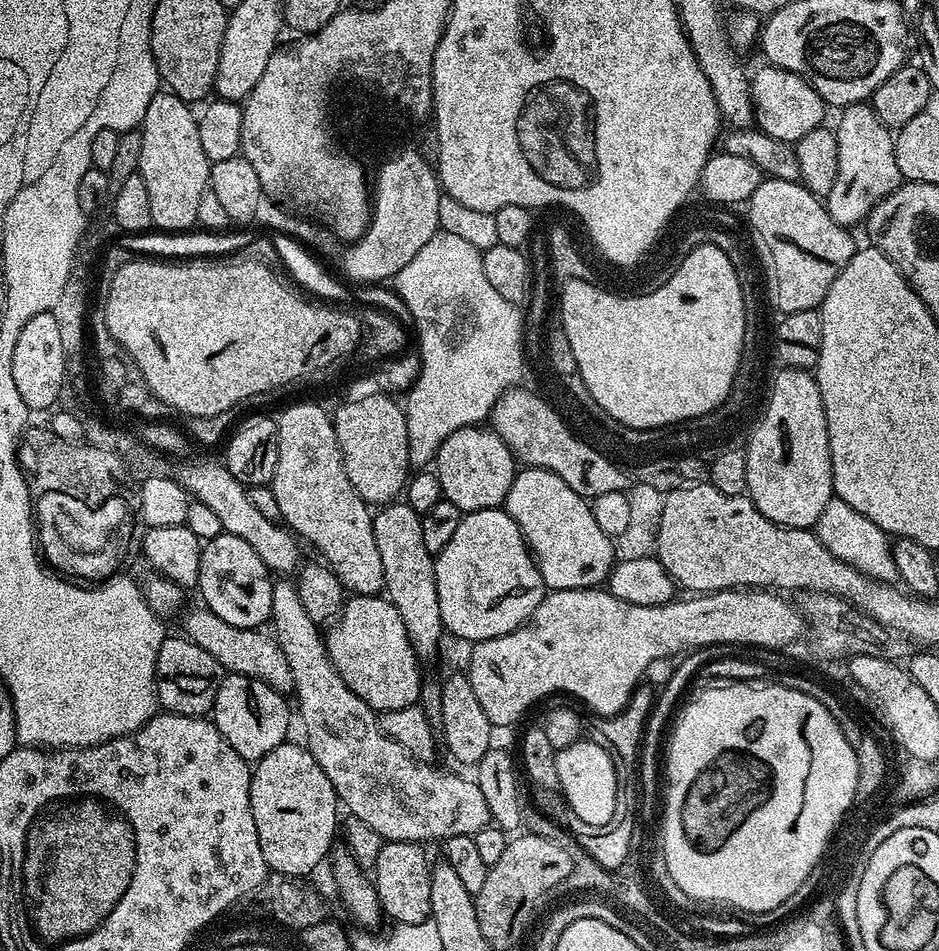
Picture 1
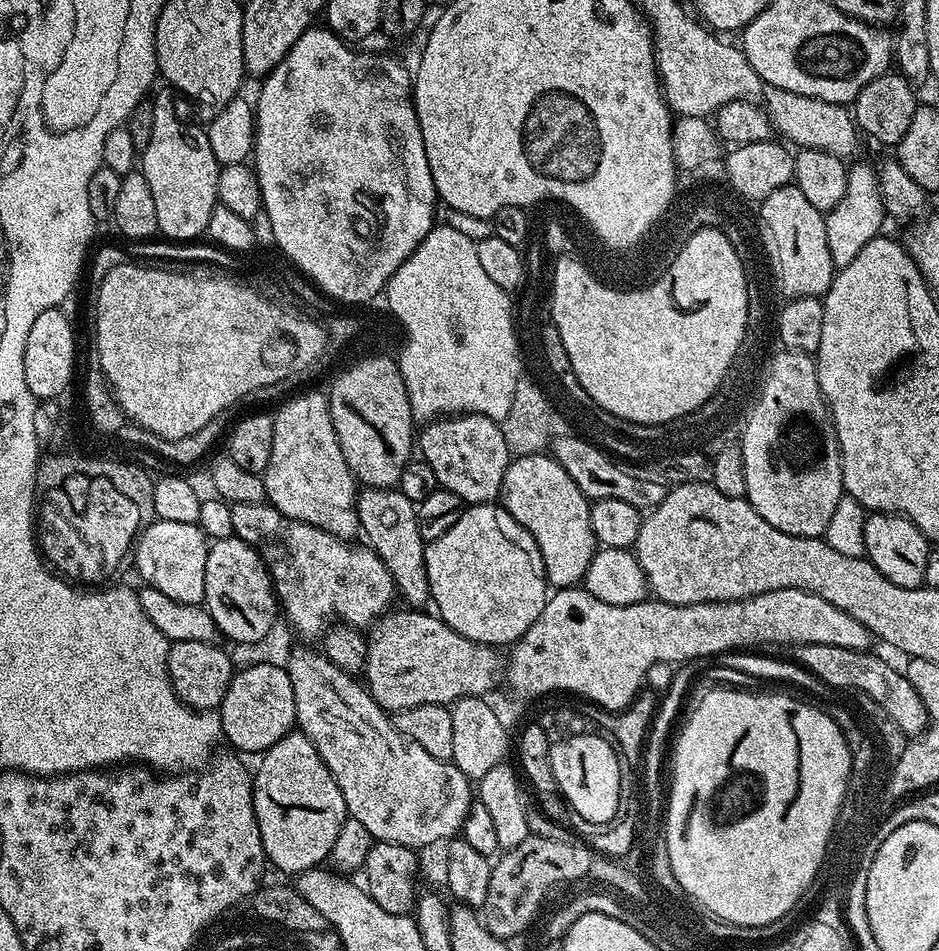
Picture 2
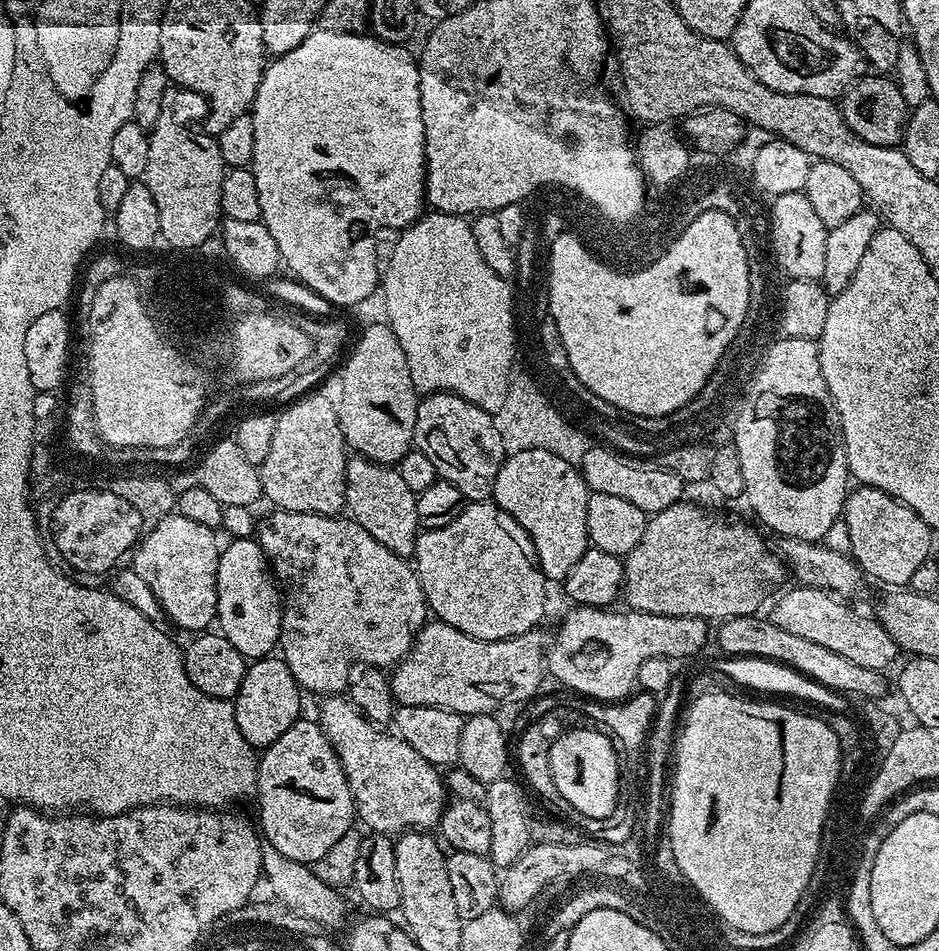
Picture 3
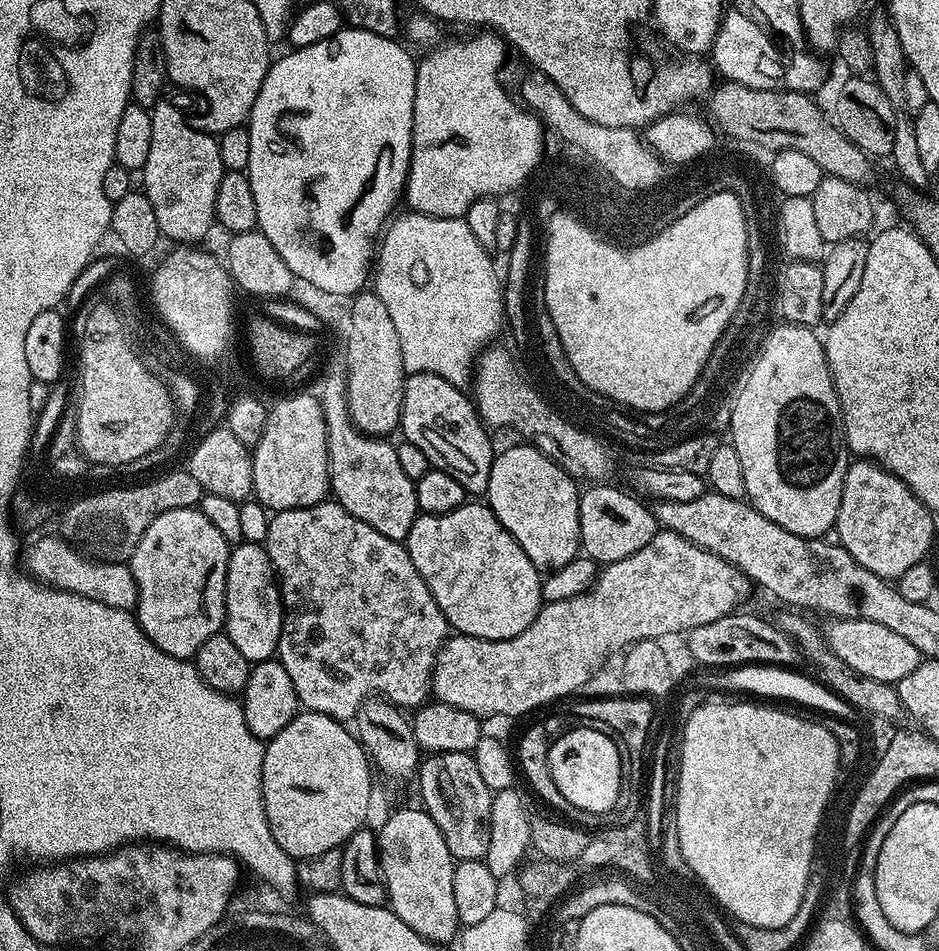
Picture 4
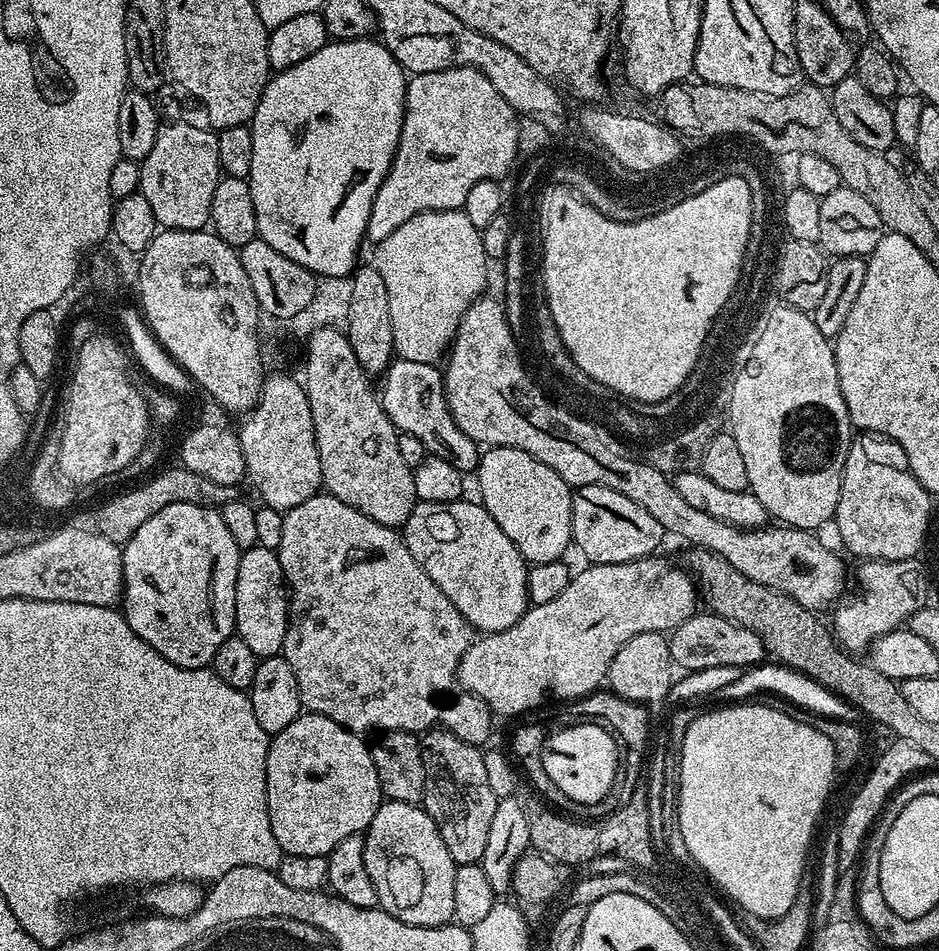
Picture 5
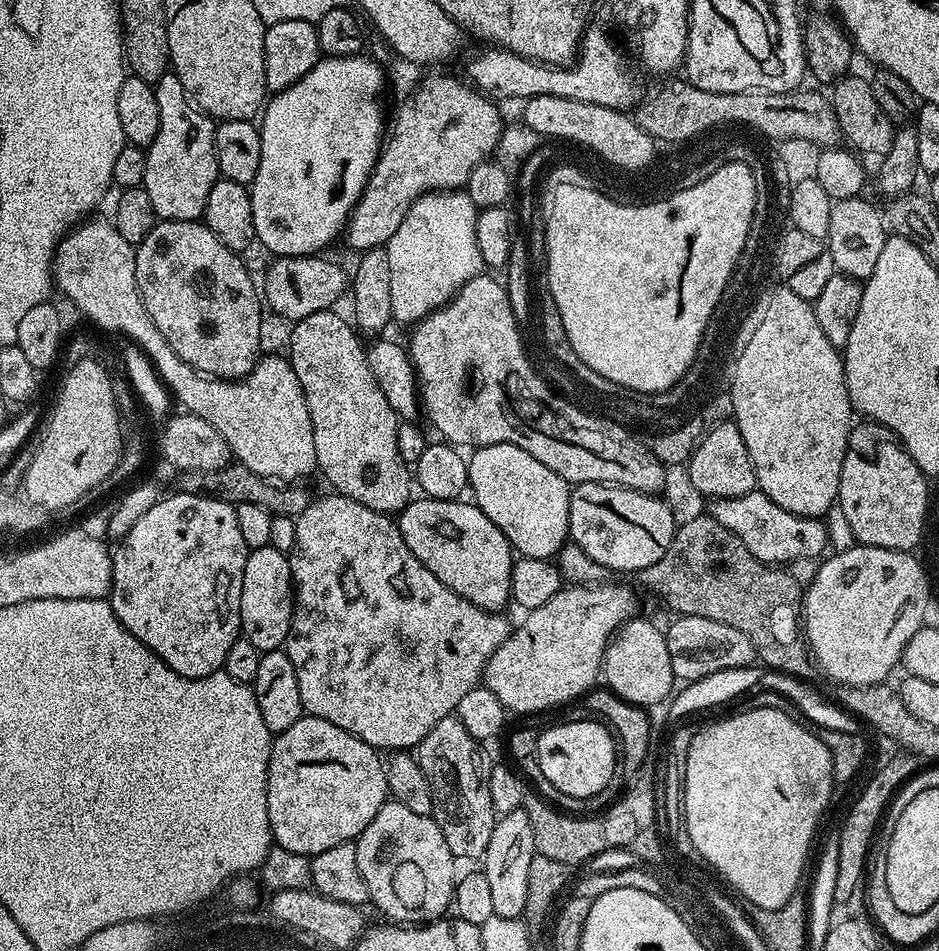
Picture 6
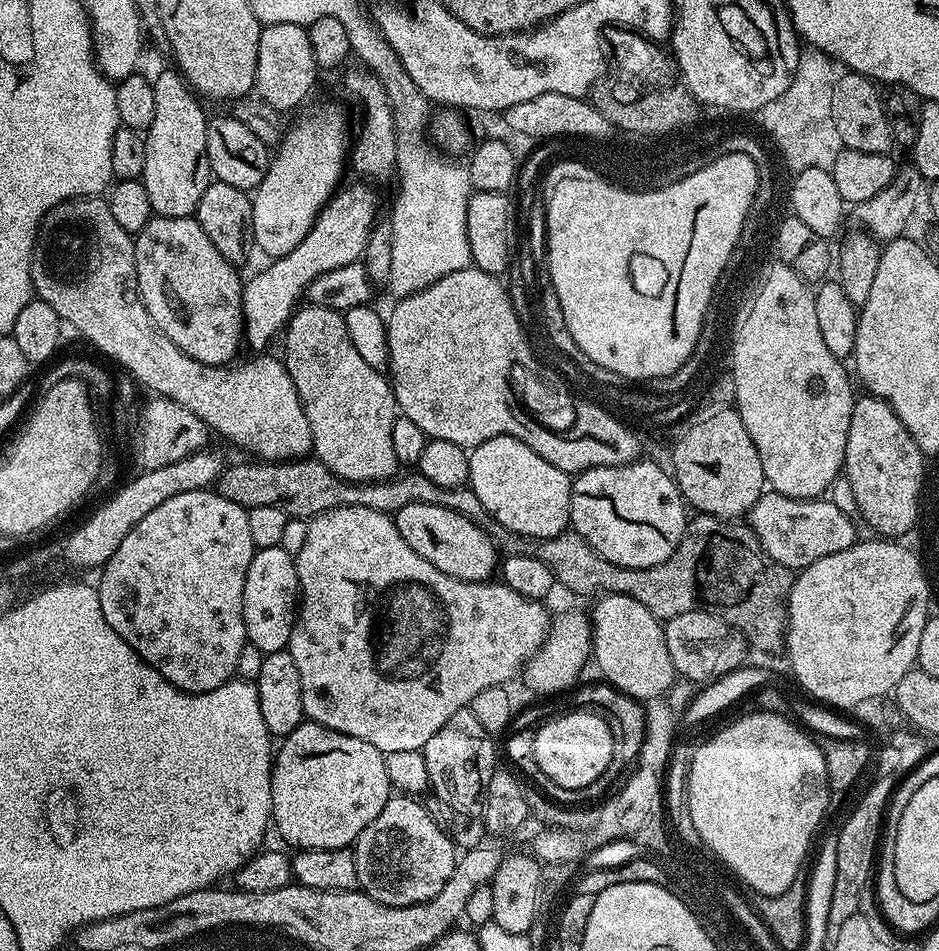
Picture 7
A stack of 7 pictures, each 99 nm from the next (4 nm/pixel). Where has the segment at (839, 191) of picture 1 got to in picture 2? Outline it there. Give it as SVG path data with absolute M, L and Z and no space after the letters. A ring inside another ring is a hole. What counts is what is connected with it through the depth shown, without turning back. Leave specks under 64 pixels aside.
M853 163L848 169L846 194L842 194L842 202L838 202L838 206L831 208L824 217L826 243L830 245L830 258L837 270L850 266L850 262L858 258L862 246L881 235L883 228L880 227L883 226L884 220L886 221L886 213L877 169Z

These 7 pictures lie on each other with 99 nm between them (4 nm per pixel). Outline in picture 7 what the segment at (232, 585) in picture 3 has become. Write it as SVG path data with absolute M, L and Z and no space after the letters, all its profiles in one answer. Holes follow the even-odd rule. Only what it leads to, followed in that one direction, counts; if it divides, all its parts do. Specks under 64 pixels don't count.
M282 547L257 548L250 562L250 570L246 570L246 586L242 590L247 643L258 646L258 650L266 654L285 651L292 628L296 625L299 595L300 583L294 557Z

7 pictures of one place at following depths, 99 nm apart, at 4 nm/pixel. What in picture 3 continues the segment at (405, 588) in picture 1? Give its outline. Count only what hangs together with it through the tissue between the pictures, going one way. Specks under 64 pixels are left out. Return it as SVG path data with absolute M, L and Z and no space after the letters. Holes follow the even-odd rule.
M353 455L346 466L344 486L347 515L394 554L411 557L416 551L420 528L418 506L416 493L406 486L406 482L402 482L400 471L387 464L367 460L364 456Z

